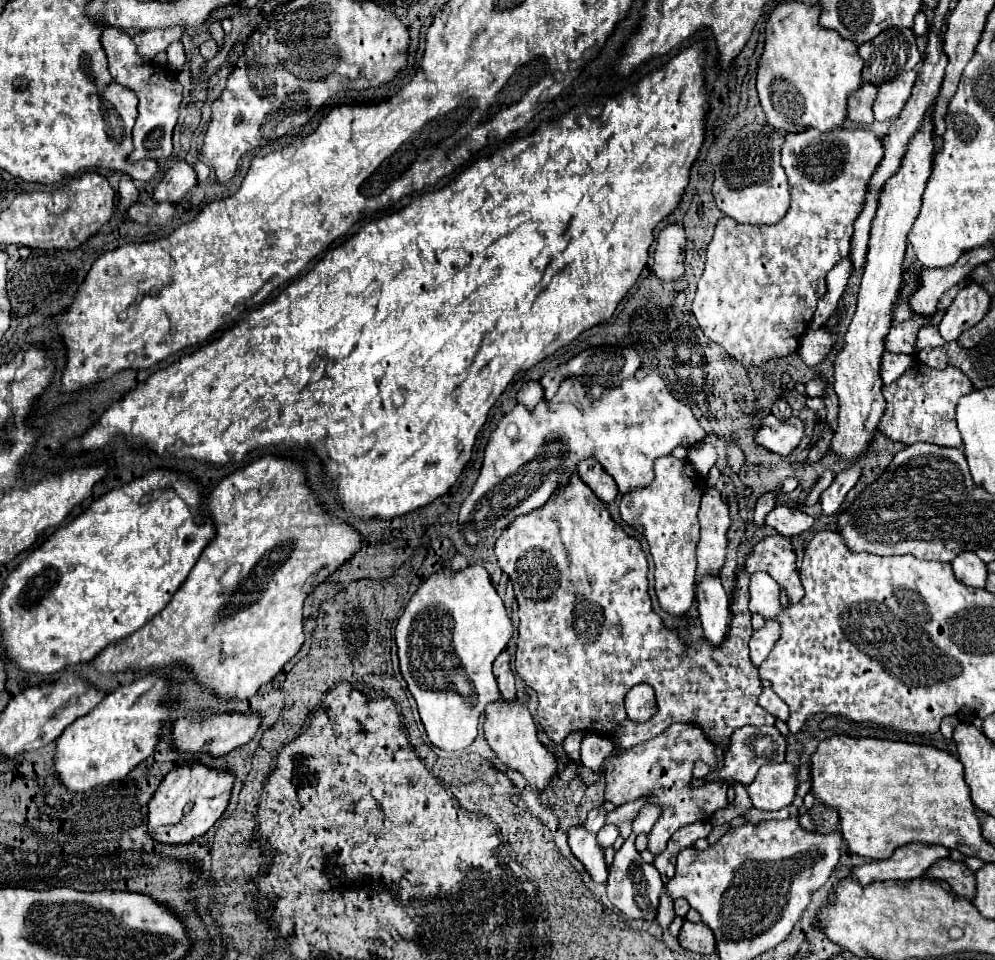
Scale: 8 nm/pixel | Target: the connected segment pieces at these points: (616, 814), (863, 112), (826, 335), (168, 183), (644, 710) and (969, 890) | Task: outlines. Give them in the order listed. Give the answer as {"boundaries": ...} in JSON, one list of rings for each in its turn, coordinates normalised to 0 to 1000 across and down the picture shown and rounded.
{"boundaries":[[[[643,830],[643,832],[639,832],[637,836],[629,836],[629,839],[621,841],[619,845],[613,845],[613,847],[611,847],[611,857],[621,859],[621,861],[623,861],[623,870],[625,870],[627,874],[631,874],[631,870],[635,870],[635,859],[633,859],[633,855],[641,849],[641,845],[643,845],[649,836],[651,836],[651,834],[649,834],[647,830]]],[[[866,86],[864,93],[854,97],[854,101],[852,101],[852,124],[866,132],[876,130],[878,128],[878,122],[876,122],[878,103],[880,103],[880,91]]],[[[812,343],[810,351],[804,353],[804,364],[802,364],[802,370],[806,372],[806,376],[814,382],[820,382],[824,378],[828,378],[832,374],[832,370],[836,368],[840,359],[840,353],[838,349],[832,345],[832,343]]],[[[187,168],[173,170],[155,197],[155,209],[179,211],[197,193],[197,178]]],[[[639,714],[639,718],[633,718],[627,734],[629,734],[631,749],[651,751],[659,743],[657,718],[653,714]]],[[[947,895],[931,909],[935,916],[947,916],[951,918],[963,932],[979,936],[981,930],[981,914],[979,907],[975,907],[969,899],[959,895]]]]}

